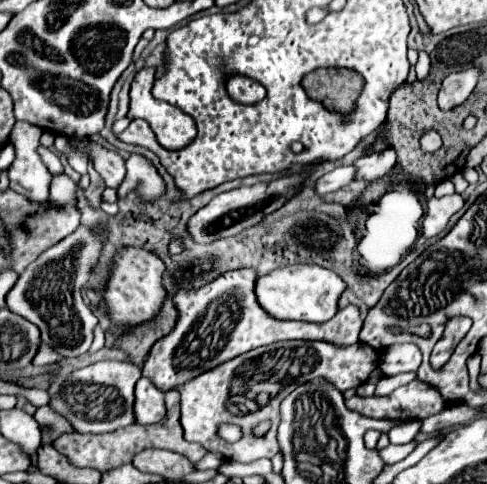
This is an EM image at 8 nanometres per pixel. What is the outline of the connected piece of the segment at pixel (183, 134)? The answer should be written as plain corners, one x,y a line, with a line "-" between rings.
143,68
137,72
133,84
131,84
131,106
129,106
129,118
143,118
150,124
153,132
157,134
157,142
163,146
163,148
169,148
169,150
179,150
183,146
187,146
193,138
197,135
196,124
191,116
185,114
168,103
157,100
152,95
151,90
153,88
153,82
155,82
155,68

